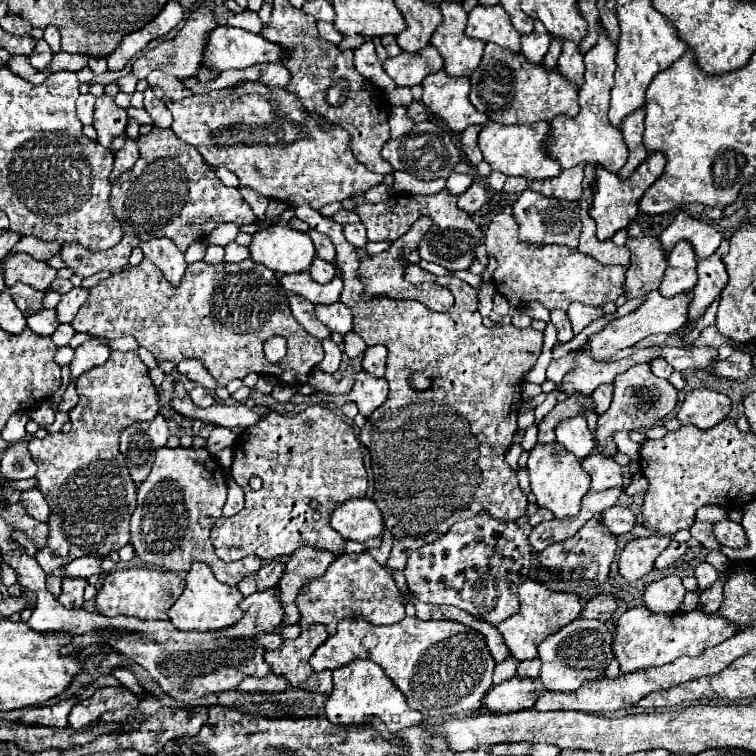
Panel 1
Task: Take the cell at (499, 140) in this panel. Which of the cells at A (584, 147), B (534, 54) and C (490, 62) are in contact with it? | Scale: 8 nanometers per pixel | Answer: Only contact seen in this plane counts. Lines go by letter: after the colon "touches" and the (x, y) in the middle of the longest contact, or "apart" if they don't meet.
A: touches (548, 151)
B: apart
C: touches (519, 124)

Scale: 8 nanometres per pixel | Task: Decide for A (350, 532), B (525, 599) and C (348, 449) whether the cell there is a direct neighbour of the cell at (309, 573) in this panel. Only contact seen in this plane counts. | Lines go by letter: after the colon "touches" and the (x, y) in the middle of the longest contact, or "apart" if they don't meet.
A: apart
B: apart
C: touches (316, 548)

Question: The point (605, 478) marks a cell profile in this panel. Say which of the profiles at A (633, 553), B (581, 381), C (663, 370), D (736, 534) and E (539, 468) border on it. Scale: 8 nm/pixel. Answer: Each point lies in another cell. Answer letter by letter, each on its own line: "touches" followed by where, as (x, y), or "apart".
A: apart
B: apart
C: apart
D: apart
E: touches (587, 473)

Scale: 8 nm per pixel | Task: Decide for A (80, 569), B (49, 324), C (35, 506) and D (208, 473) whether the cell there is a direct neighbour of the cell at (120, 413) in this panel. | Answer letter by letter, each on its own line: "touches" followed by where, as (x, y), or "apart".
A: touches (82, 555)
B: apart
C: touches (46, 502)
D: touches (132, 514)

